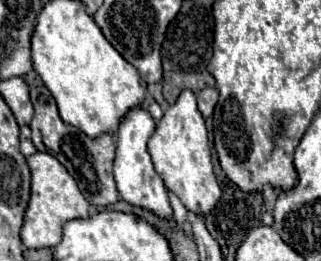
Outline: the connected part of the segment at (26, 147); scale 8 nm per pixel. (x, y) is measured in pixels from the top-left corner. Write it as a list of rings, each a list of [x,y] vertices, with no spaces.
[[[22,127],[20,129],[20,151],[24,157],[30,157],[36,153],[36,147],[30,141],[30,127]]]

